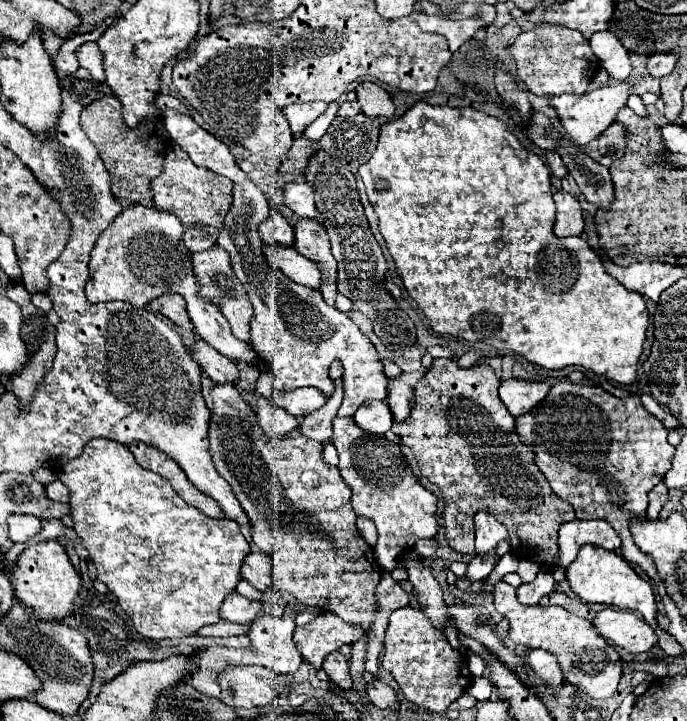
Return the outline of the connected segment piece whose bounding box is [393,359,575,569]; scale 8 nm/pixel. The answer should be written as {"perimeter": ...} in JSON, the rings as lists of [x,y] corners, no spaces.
{"perimeter":[[[435,359],[427,371],[425,383],[415,387],[415,405],[403,425],[393,423],[393,433],[401,435],[401,443],[409,445],[417,457],[419,473],[423,479],[433,483],[443,501],[443,525],[447,545],[459,553],[473,553],[475,525],[473,517],[477,511],[493,515],[507,529],[505,541],[511,545],[511,553],[517,559],[529,559],[543,569],[557,565],[557,531],[563,523],[575,519],[575,511],[567,501],[561,501],[545,481],[545,475],[537,469],[533,451],[519,441],[515,431],[515,417],[501,405],[497,387],[501,379],[489,365],[473,365],[461,369],[453,359]]]}

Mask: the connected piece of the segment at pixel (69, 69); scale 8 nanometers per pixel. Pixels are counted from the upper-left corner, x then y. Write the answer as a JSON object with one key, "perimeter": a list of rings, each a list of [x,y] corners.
{"perimeter":[[[105,23],[101,25],[101,27],[97,27],[95,31],[91,31],[91,33],[83,33],[83,35],[73,35],[71,39],[67,39],[63,45],[61,45],[61,49],[59,49],[59,53],[57,53],[57,75],[63,79],[65,75],[69,75],[69,73],[73,73],[73,71],[77,71],[79,69],[79,63],[77,63],[77,59],[75,59],[75,49],[79,47],[79,45],[83,45],[83,43],[87,43],[87,41],[97,41],[99,37],[101,37],[101,33],[105,31]]]}

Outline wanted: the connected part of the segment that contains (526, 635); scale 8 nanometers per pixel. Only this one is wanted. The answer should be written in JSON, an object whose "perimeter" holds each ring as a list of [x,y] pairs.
{"perimeter":[[[502,580],[495,585],[493,597],[495,608],[509,621],[507,639],[511,643],[521,643],[529,649],[545,649],[555,655],[563,679],[595,701],[607,699],[617,691],[621,679],[621,657],[601,635],[595,633],[587,619],[571,615],[559,605],[523,605],[515,599],[515,589]]]}

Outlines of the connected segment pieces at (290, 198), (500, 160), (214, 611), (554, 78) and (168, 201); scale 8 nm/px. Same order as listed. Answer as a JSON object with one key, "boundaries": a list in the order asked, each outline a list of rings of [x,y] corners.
{"boundaries":[[[[305,179],[291,181],[283,187],[283,199],[285,205],[299,217],[317,217],[315,201],[313,201],[313,189],[307,185]]],[[[417,103],[409,111],[405,111],[403,117],[399,117],[397,121],[385,123],[381,127],[377,149],[371,155],[371,159],[365,165],[361,165],[359,175],[365,183],[369,201],[379,217],[381,235],[397,265],[403,285],[407,293],[417,301],[419,309],[431,321],[433,331],[443,333],[443,335],[449,333],[453,337],[461,337],[467,341],[481,341],[495,349],[519,353],[529,363],[541,365],[545,369],[563,369],[567,365],[579,365],[597,375],[613,379],[621,385],[635,383],[637,365],[643,353],[643,343],[647,339],[647,327],[649,327],[649,313],[647,313],[645,299],[633,291],[627,291],[617,279],[613,279],[603,269],[599,255],[587,245],[587,241],[583,241],[581,237],[557,239],[553,235],[553,223],[555,223],[557,211],[555,211],[555,201],[551,193],[551,173],[535,153],[527,151],[519,143],[519,139],[509,131],[505,123],[481,111],[475,111],[473,107],[455,109],[447,105],[439,107],[439,105],[429,105],[429,103]]],[[[93,439],[85,445],[81,457],[69,461],[57,475],[69,487],[73,529],[89,551],[97,567],[97,577],[117,597],[121,609],[131,617],[139,635],[147,639],[175,639],[195,635],[205,625],[221,621],[219,609],[229,593],[235,593],[241,581],[239,569],[249,543],[231,519],[211,519],[187,505],[163,477],[143,469],[129,447]]],[[[541,25],[521,33],[507,51],[517,63],[519,79],[525,83],[527,91],[535,95],[583,95],[599,71],[599,59],[593,55],[589,41],[583,39],[579,31],[559,25]]],[[[173,145],[173,149],[169,149],[165,157],[161,175],[151,181],[151,189],[153,189],[155,207],[159,211],[171,211],[181,219],[185,227],[183,243],[191,253],[205,251],[217,243],[217,235],[223,229],[225,213],[233,203],[233,193],[231,193],[233,181],[229,181],[227,177],[223,179],[221,175],[195,165],[181,147]]]]}

